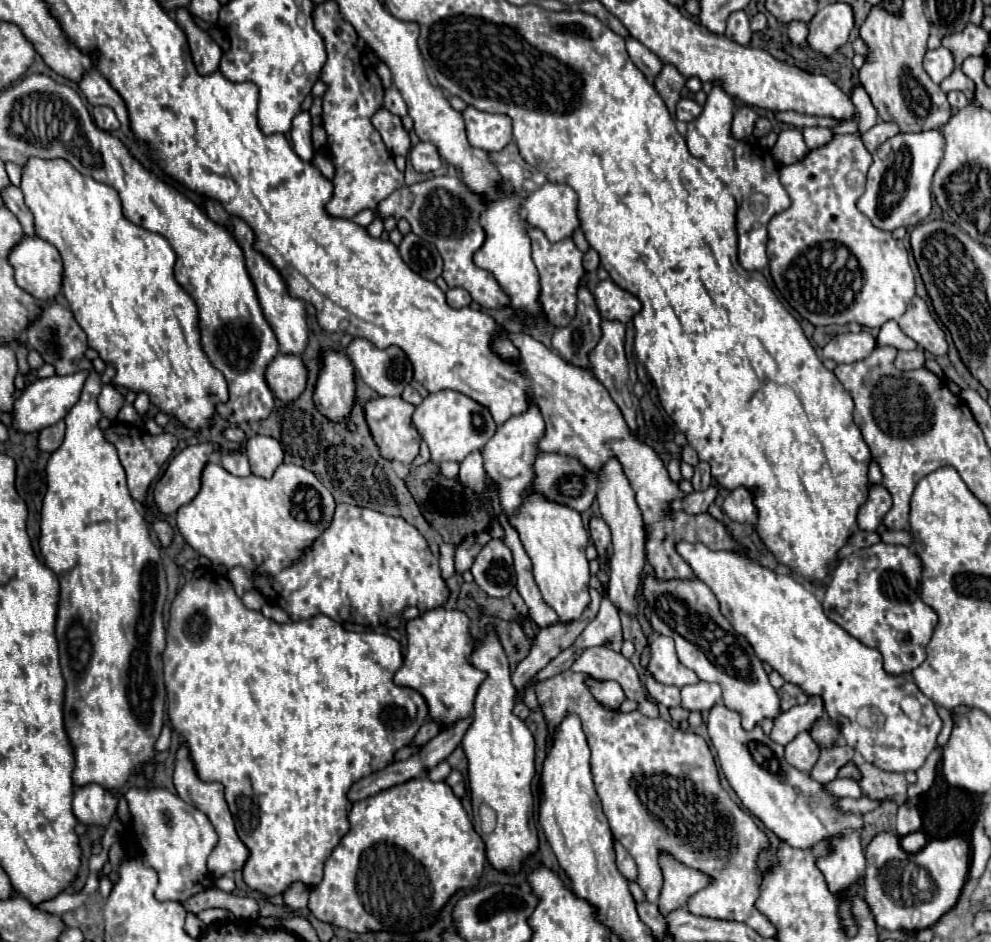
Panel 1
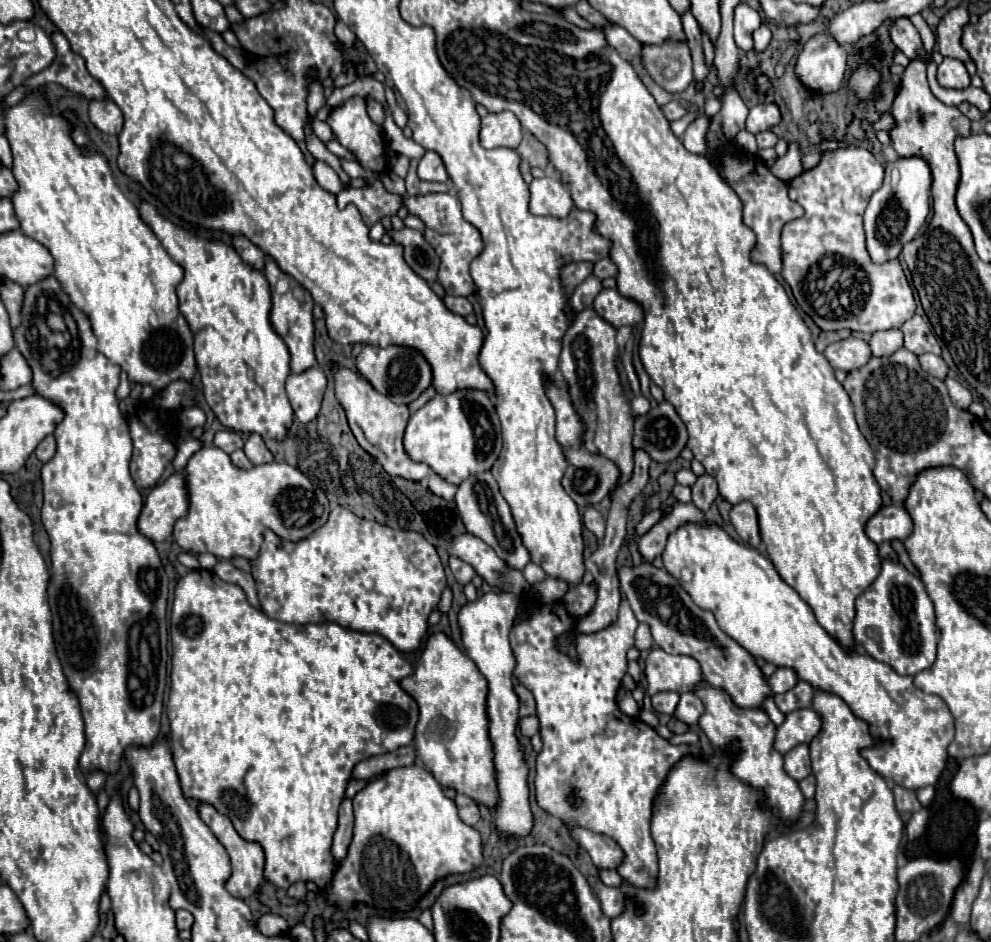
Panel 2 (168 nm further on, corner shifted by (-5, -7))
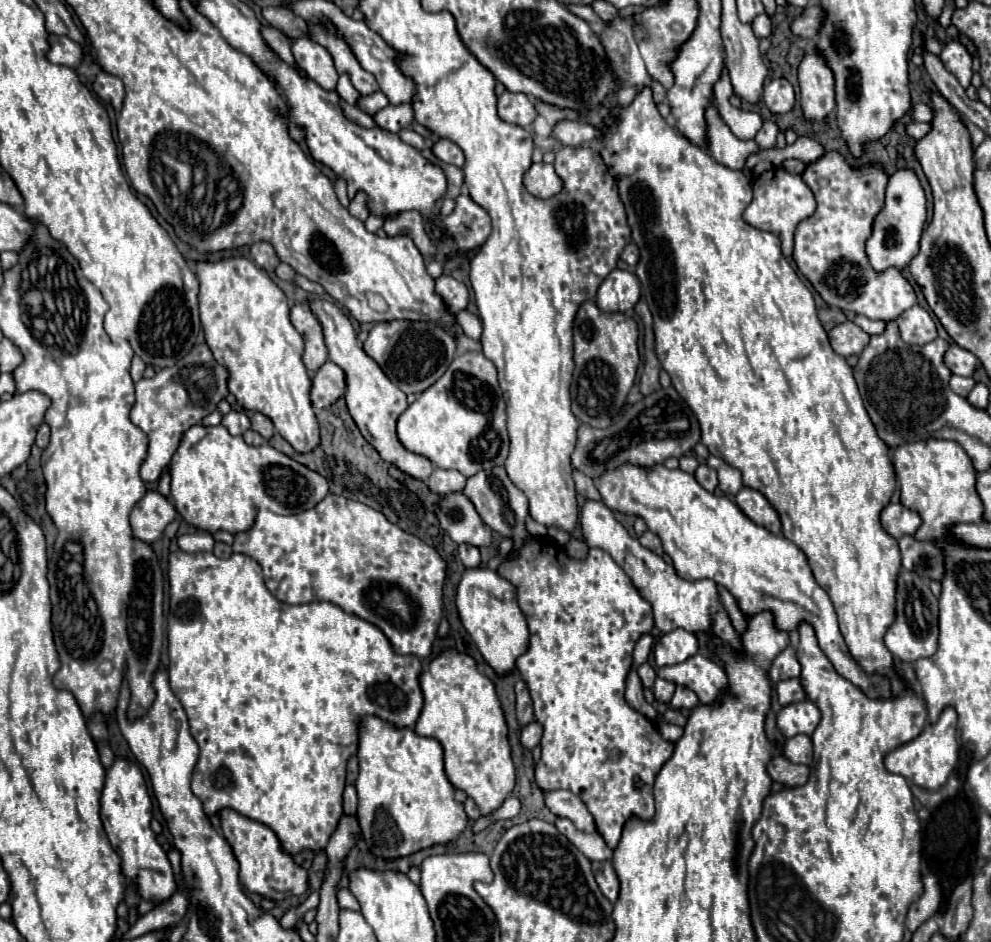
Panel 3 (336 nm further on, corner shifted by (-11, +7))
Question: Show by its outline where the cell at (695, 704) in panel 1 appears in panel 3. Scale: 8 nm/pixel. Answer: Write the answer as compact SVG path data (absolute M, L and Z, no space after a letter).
M677 686L673 698L671 698L671 708L695 708L699 704L699 698L693 690L687 690L685 686Z

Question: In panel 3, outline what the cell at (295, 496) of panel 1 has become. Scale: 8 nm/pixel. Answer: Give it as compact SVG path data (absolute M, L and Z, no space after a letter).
M195 424L185 430L171 458L169 474L177 512L187 524L203 528L209 534L217 530L231 534L247 530L261 504L277 514L297 514L299 510L309 510L329 494L327 480L321 474L307 470L307 466L287 458L269 444L245 444L243 436L231 436L223 424Z

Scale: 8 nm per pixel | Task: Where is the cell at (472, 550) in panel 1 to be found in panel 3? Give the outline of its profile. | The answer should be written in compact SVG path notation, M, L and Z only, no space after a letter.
M461 544L461 546L459 546L459 556L461 556L461 562L463 562L467 568L477 568L477 566L481 564L479 548L477 548L477 546Z

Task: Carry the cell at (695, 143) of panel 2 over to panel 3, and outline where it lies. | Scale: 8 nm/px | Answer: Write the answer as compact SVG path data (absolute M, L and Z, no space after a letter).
M715 106L707 110L707 152L723 166L731 170L741 170L745 158L757 152L757 144L753 140L739 140L725 126Z

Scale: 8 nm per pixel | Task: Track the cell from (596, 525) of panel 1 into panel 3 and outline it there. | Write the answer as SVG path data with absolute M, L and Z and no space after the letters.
M573 470L573 480L575 480L575 488L577 488L577 494L585 496L585 498L591 498L591 500L599 500L599 492L595 490L593 486L593 480L589 476L585 476L581 470Z

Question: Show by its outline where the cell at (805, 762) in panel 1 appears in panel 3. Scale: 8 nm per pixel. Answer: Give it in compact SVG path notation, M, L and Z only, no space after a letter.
M797 734L793 738L787 738L783 744L783 754L787 760L791 760L793 764L811 764L813 758L813 746L811 746L811 738L805 734Z

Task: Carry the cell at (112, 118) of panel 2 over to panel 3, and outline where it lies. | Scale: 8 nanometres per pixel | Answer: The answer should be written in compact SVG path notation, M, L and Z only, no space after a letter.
M99 72L95 82L93 82L93 90L103 102L111 104L115 112L121 110L121 104L123 104L123 98L125 98L125 88L123 88L123 82L117 76L113 76L109 72Z

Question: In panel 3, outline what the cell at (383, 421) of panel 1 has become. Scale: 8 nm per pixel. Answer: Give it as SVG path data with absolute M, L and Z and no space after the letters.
M313 300L313 302L309 302L309 308L319 318L321 326L323 326L323 334L325 334L325 342L327 342L327 350L329 350L329 360L335 362L347 376L345 400L347 400L349 412L351 412L355 424L359 426L363 438L381 454L381 458L385 462L395 464L401 472L405 472L417 480L427 482L427 478L433 472L433 464L427 458L405 450L395 434L395 422L397 422L399 414L409 406L407 396L383 374L383 370L377 366L377 362L365 354L365 350L357 342L355 330L351 326L347 314L337 304L327 302L327 300Z

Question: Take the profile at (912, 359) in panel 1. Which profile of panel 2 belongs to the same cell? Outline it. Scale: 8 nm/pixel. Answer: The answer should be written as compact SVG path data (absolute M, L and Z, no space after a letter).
M921 354L921 356L919 356L919 364L921 364L921 368L923 368L927 374L931 374L931 376L935 376L935 378L939 378L939 380L943 380L943 378L947 376L947 364L945 364L945 360L943 360L941 356Z

